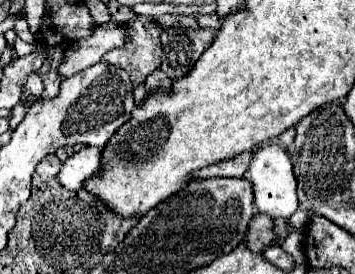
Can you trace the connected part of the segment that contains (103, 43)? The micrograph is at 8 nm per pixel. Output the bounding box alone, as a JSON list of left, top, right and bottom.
[59,22,129,78]

